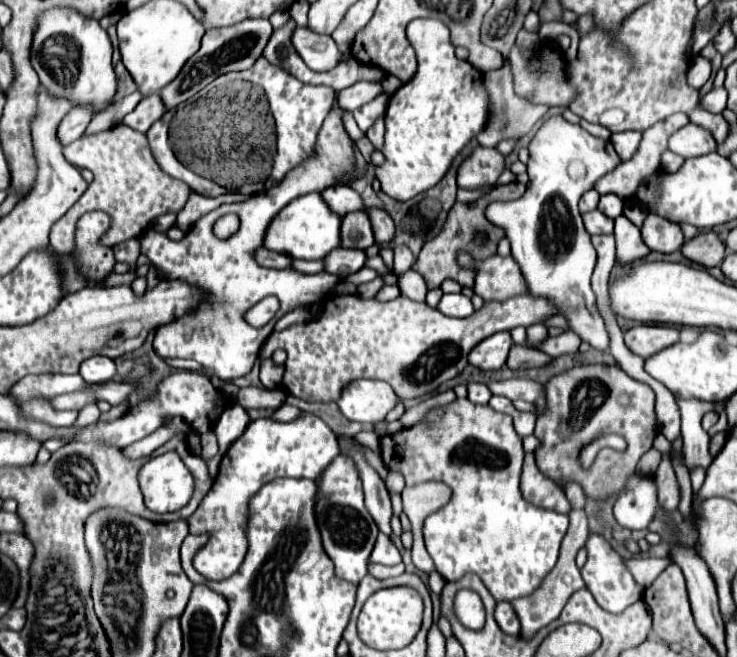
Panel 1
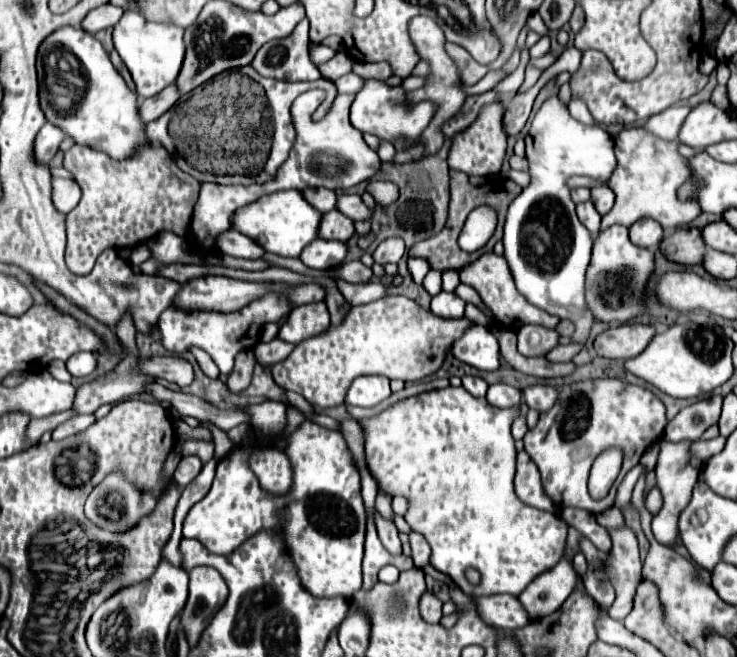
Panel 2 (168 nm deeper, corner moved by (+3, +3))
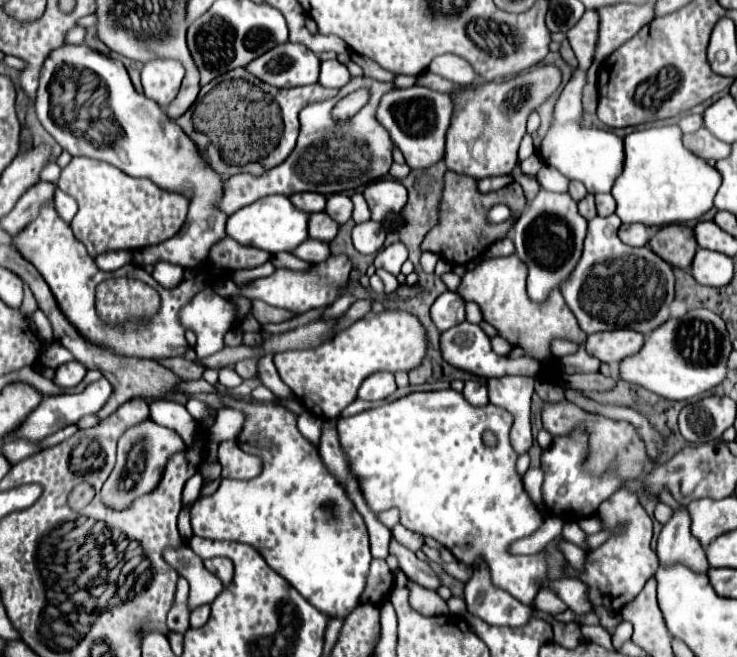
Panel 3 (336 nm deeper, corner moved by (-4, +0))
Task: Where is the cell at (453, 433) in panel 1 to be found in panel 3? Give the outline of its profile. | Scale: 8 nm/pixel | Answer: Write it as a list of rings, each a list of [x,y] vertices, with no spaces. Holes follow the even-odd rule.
[[[447,389],[447,391],[429,391],[429,393],[411,393],[407,397],[401,397],[393,403],[387,403],[387,405],[381,405],[377,409],[369,409],[369,411],[363,411],[359,415],[353,415],[353,417],[341,417],[337,421],[337,429],[339,429],[339,435],[341,435],[341,447],[345,449],[347,457],[349,457],[349,465],[353,469],[353,473],[357,475],[359,479],[359,485],[361,485],[361,491],[365,495],[365,501],[369,503],[369,507],[377,513],[381,511],[387,511],[391,507],[397,507],[401,511],[401,523],[411,529],[411,531],[417,531],[421,535],[431,535],[435,541],[439,541],[443,547],[447,547],[455,559],[467,567],[473,567],[477,559],[483,559],[487,569],[489,569],[489,575],[491,575],[491,581],[493,585],[497,585],[499,589],[503,591],[509,591],[515,599],[519,599],[521,603],[525,605],[531,605],[535,595],[539,593],[539,587],[543,585],[543,581],[547,579],[547,573],[549,573],[549,563],[547,563],[547,555],[545,551],[539,551],[535,555],[513,555],[509,551],[511,543],[517,541],[517,539],[523,539],[523,537],[529,537],[533,535],[541,525],[543,525],[543,515],[539,513],[539,509],[533,505],[531,497],[527,495],[527,491],[523,489],[523,481],[521,481],[521,475],[517,473],[517,451],[513,449],[511,445],[511,439],[509,439],[509,433],[511,433],[511,427],[513,427],[513,421],[515,417],[511,413],[507,413],[507,409],[501,409],[501,407],[495,407],[495,405],[485,405],[485,407],[473,407],[465,401],[465,397],[453,389]],[[485,431],[491,431],[495,437],[497,437],[497,443],[495,445],[487,445],[483,441],[483,433]]]

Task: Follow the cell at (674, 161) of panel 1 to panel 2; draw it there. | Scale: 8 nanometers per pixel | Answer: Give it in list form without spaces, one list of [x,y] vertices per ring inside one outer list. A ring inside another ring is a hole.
[[[636,126],[636,128],[624,128],[618,136],[616,136],[616,168],[614,174],[608,178],[608,186],[610,190],[616,194],[616,202],[614,208],[602,218],[602,230],[606,230],[606,226],[612,224],[624,224],[624,226],[632,226],[636,220],[640,218],[652,218],[656,220],[666,232],[674,232],[680,226],[692,222],[698,214],[700,214],[700,204],[694,202],[694,198],[686,198],[680,200],[678,198],[678,190],[690,182],[690,156],[696,156],[698,150],[682,144],[680,152],[686,156],[682,156],[678,152],[680,142],[668,142],[662,140],[654,134],[650,134],[644,126]]]

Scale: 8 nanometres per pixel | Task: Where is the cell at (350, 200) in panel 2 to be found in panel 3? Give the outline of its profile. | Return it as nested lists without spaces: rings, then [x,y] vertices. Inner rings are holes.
[[[335,193],[327,197],[327,209],[325,209],[337,223],[347,223],[353,215],[353,201],[345,193]]]

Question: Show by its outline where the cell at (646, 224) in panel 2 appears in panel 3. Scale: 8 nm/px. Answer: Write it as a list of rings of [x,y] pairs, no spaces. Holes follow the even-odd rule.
[[[633,223],[633,225],[621,225],[619,229],[619,237],[623,243],[631,245],[631,247],[645,247],[649,243],[651,231],[649,227],[641,225],[641,223]]]

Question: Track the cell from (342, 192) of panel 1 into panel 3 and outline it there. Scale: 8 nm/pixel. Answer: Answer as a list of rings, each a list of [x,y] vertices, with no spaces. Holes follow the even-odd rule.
[[[293,193],[289,197],[293,201],[293,205],[305,213],[319,213],[325,209],[325,201],[327,197],[321,193]]]

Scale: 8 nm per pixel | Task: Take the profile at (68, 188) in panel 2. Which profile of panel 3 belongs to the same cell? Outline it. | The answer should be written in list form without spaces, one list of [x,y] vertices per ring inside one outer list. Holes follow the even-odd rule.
[[[59,187],[55,189],[55,209],[59,213],[59,217],[67,223],[71,223],[71,219],[77,213],[77,201],[73,201],[73,197],[69,197],[65,191],[61,191]]]

